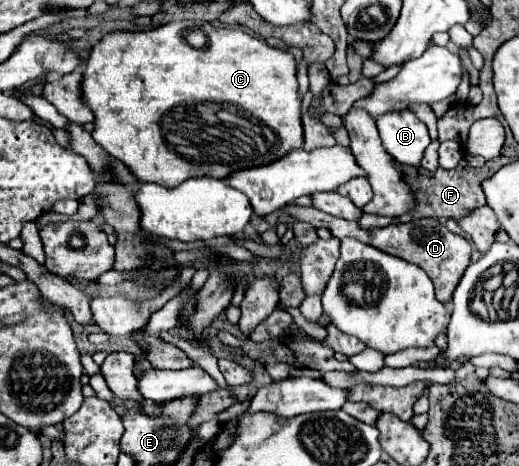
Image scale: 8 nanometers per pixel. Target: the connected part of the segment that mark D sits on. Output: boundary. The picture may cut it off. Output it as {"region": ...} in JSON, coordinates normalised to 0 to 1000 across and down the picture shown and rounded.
{"region":[[[549,442],[545,446],[557,464],[565,464],[568,472],[584,472],[584,476],[595,476],[603,489],[611,485],[622,485],[630,489],[645,511],[661,515],[665,506],[672,511],[684,511],[692,519],[703,519],[707,528],[719,528],[734,541],[746,541],[753,549],[765,549],[765,554],[776,554],[784,562],[796,562],[803,567],[807,575],[815,575],[823,584],[823,592],[834,601],[838,609],[838,639],[846,648],[865,648],[869,635],[873,635],[873,622],[881,618],[896,575],[904,571],[908,562],[908,528],[904,519],[896,519],[896,511],[873,502],[861,494],[857,481],[834,472],[834,468],[811,468],[811,472],[788,472],[788,476],[769,476],[769,481],[753,481],[746,489],[715,489],[715,494],[699,494],[688,476],[672,476],[672,472],[661,472],[661,468],[649,468],[649,464],[638,464],[638,459],[626,459],[603,442],[595,446],[580,446],[580,442]]]}

